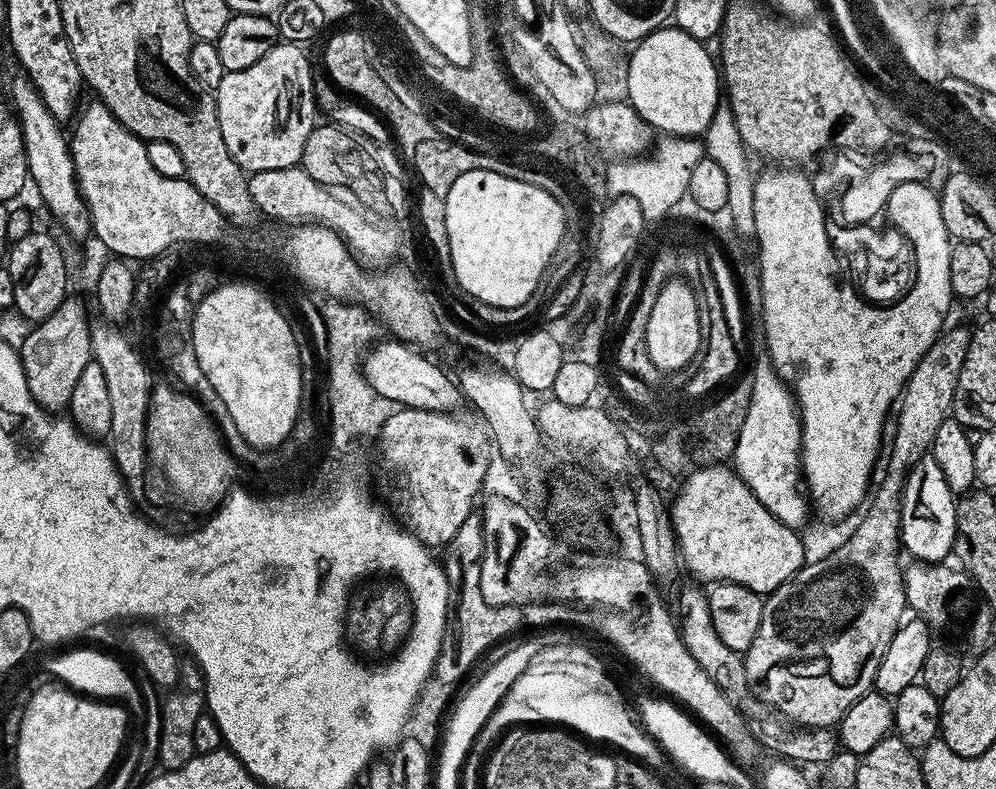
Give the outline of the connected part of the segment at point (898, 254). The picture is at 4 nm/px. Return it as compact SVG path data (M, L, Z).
M837 207L826 220L822 234L829 243L827 257L834 282L849 287L863 307L880 307L890 310L913 288L916 279L916 260L919 252L902 236L902 230L890 230L878 222L878 216L866 222L844 221Z

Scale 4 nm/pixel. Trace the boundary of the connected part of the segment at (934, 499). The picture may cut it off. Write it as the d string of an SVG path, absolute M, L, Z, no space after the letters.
M925 454L904 479L904 493L900 503L900 543L913 561L939 564L953 555L956 536L957 497L942 474L942 466Z

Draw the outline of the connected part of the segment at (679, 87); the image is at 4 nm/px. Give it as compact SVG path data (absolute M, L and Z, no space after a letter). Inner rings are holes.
M675 26L657 28L628 56L626 100L652 130L670 136L703 137L722 99L722 72L701 41Z

